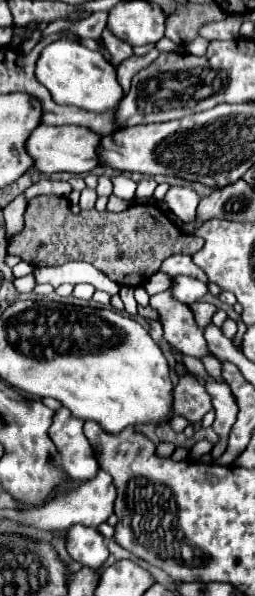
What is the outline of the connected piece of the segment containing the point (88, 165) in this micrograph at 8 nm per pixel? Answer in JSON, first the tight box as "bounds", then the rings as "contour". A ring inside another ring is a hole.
{"bounds":[27,125,103,175],"contour":[[[39,125],[27,141],[27,151],[35,159],[33,167],[43,173],[69,171],[69,173],[81,175],[81,173],[89,173],[101,165],[99,151],[97,151],[101,139],[103,139],[103,135],[99,135],[87,127],[79,127],[79,125],[63,125],[63,127]]]}

